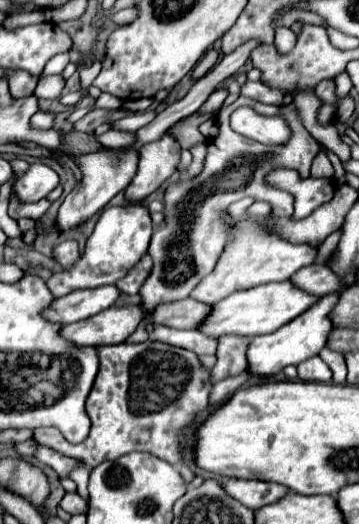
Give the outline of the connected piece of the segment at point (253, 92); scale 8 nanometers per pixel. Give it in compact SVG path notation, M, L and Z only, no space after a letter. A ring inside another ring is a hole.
M246 81L242 85L242 95L246 97L252 97L252 99L258 99L262 103L268 103L268 105L276 105L276 107L282 107L282 99L288 95L284 91L274 91L272 87L264 85L264 83L254 83L254 81Z

